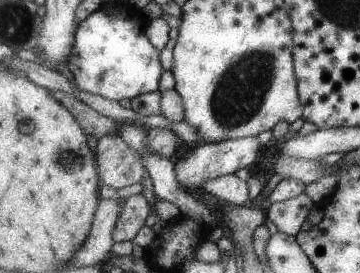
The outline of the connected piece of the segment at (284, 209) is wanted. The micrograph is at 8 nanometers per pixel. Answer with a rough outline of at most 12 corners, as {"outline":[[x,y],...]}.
{"outline":[[297,198],[272,204],[267,215],[277,230],[296,236],[309,218],[313,200]]}

